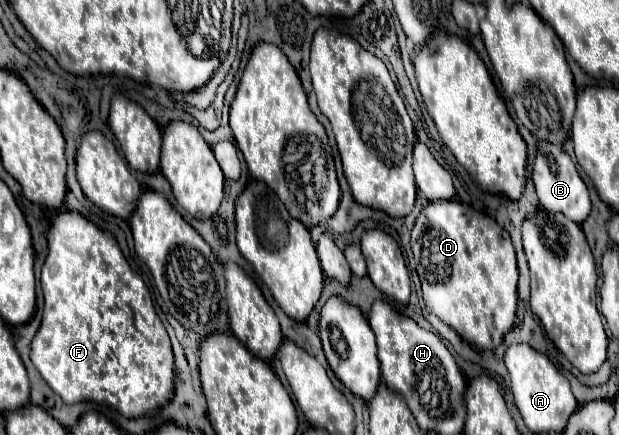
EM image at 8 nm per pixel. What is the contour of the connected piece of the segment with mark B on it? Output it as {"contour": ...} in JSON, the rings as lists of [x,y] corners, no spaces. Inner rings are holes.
{"contour":[[[539,142],[539,152],[535,158],[535,166],[533,166],[533,182],[535,182],[537,196],[539,196],[543,210],[561,212],[577,224],[581,224],[589,216],[589,212],[591,212],[589,190],[587,190],[583,178],[579,176],[571,156],[565,150],[557,148],[549,142]]]}

